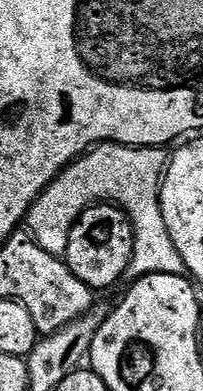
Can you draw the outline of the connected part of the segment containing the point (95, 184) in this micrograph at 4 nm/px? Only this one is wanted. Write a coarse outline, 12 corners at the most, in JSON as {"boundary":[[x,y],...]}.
{"boundary":[[103,143],[30,204],[30,236],[65,258],[90,206],[134,224],[138,277],[187,276],[166,222],[162,147]]}

